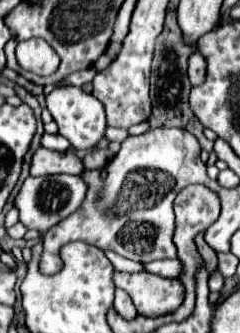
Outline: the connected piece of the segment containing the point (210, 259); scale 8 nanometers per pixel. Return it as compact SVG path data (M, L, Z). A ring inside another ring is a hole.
M204 232L199 233L195 238L197 249L205 261L206 269L209 276L218 271L218 260L214 250L205 242Z

